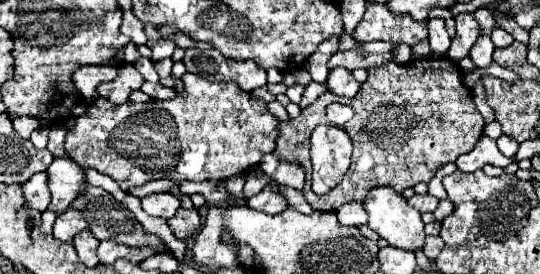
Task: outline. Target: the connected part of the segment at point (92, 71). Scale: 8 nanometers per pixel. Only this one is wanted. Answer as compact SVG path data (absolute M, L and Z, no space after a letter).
M86 65L82 69L76 69L76 73L72 77L72 83L78 89L78 93L90 103L90 101L94 101L98 97L96 95L96 85L104 83L104 81L112 81L116 75L118 75L116 67Z

